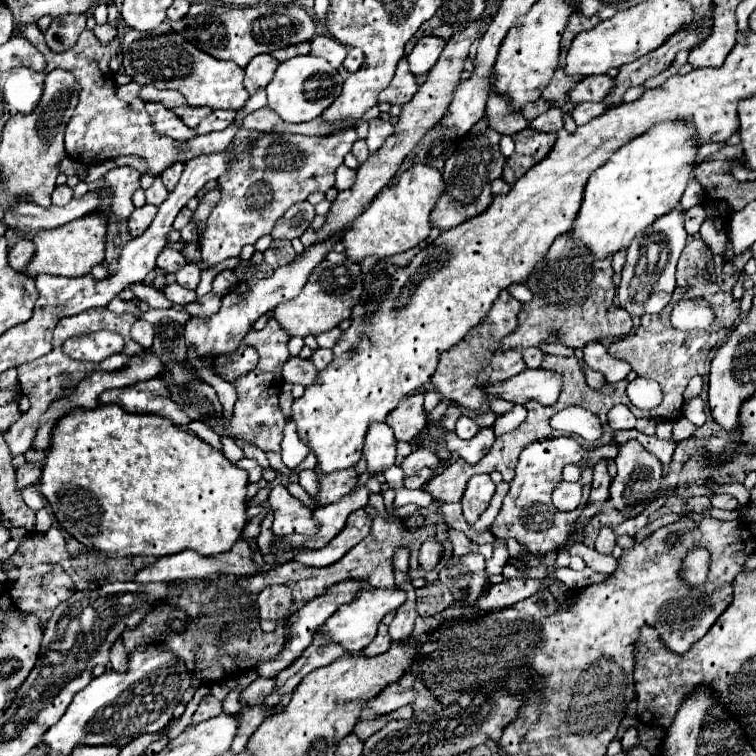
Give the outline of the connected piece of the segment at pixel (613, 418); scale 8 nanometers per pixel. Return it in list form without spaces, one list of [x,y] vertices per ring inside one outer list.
[[[615,405],[607,413],[607,423],[615,431],[619,431],[619,429],[633,429],[635,427],[635,415],[629,411],[627,405]]]

